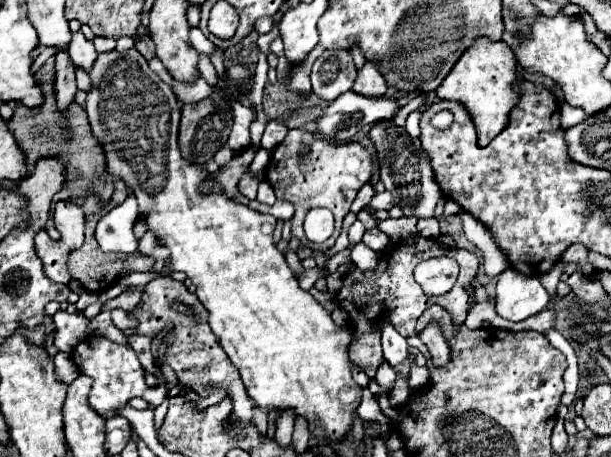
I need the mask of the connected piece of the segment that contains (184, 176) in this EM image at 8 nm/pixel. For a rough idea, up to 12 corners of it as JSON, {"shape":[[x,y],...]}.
{"shape":[[131,49],[87,117],[109,173],[209,311],[265,413],[343,441],[351,335],[303,291],[277,219],[177,145],[181,105]]}

